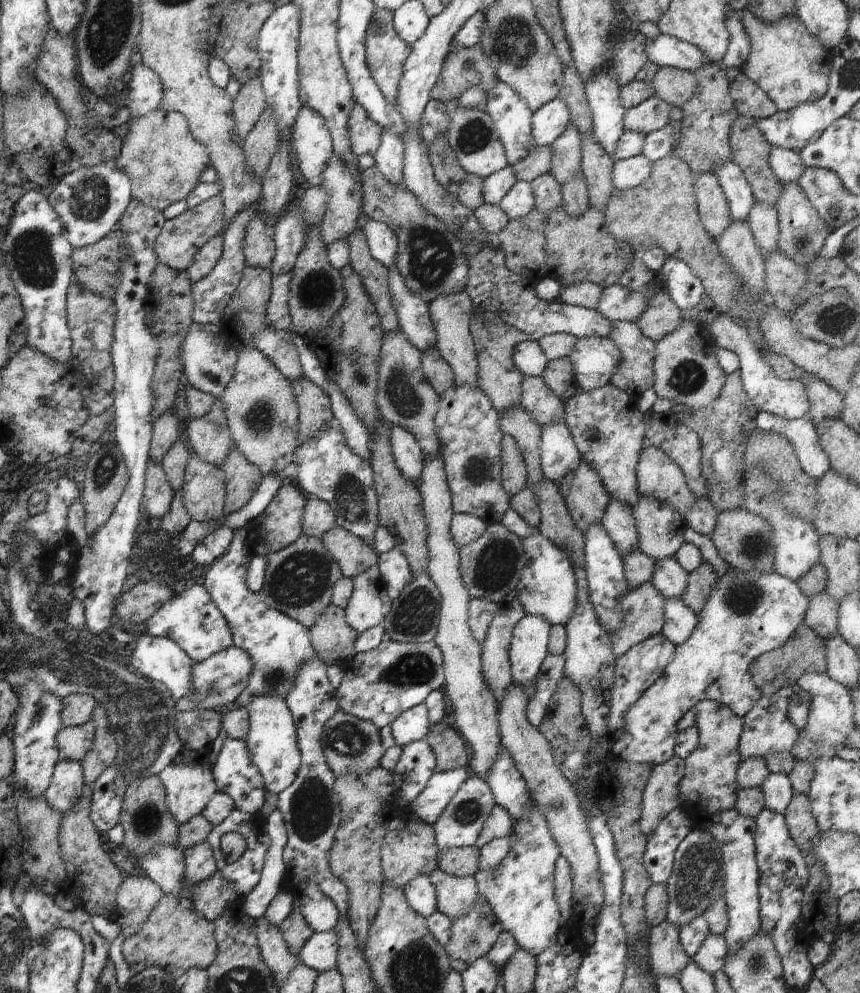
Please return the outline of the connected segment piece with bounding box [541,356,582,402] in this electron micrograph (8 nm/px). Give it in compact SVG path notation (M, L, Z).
M569 356L548 361L541 377L563 402L582 390L577 376L574 374Z

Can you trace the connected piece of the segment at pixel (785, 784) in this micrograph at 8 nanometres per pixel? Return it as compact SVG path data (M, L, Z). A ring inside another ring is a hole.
M770 773L760 787L763 790L765 808L784 815L795 793L789 775Z

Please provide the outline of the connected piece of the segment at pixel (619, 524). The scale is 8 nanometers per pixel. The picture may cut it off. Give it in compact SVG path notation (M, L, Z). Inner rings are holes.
M610 497L601 518L601 525L613 540L621 556L637 548L638 533L633 510L630 505Z

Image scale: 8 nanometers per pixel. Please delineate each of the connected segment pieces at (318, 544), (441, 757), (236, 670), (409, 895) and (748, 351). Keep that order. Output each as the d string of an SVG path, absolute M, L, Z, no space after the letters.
M302 533L296 542L282 550L268 553L264 582L260 589L261 599L274 610L280 611L303 627L314 626L317 616L331 604L336 581L343 576L339 564L326 550L321 537Z
M447 724L431 725L425 741L430 745L436 759L435 772L466 768L470 759L468 746L457 729Z
M234 644L227 649L219 650L210 655L206 660L191 664L191 681L193 693L185 697L175 699L175 708L178 711L190 711L192 709L210 709L226 706L228 702L234 702L248 684L252 670L251 656Z
M416 876L405 886L404 892L410 908L425 919L437 911L437 894L428 876Z
M719 314L706 328L705 333L715 346L731 350L738 356L744 390L759 411L771 412L786 420L801 419L808 414L810 403L805 384L800 379L778 378L772 366L762 358L761 352L756 348L745 328L726 314Z

